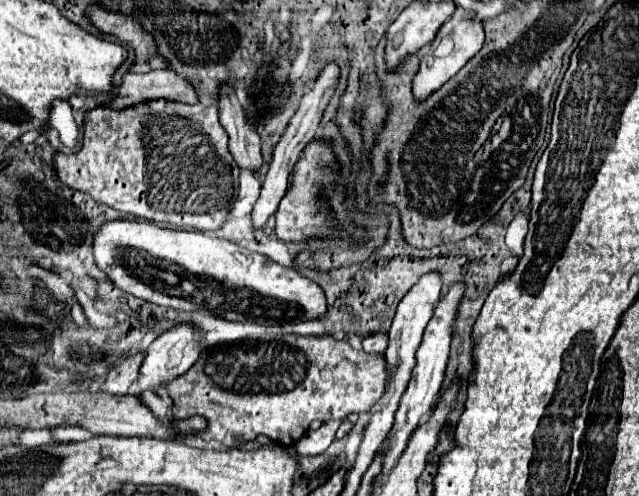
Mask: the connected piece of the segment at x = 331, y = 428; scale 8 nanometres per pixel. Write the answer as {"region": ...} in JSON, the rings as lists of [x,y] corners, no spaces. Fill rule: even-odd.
{"region":[[[351,414],[342,420],[329,420],[328,422],[323,422],[318,430],[309,430],[295,443],[297,455],[312,456],[324,452],[333,442],[339,426],[344,421],[350,421],[352,424],[355,424],[358,418],[358,414]]]}

